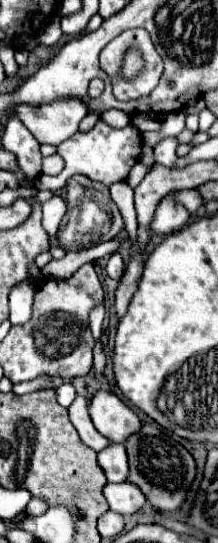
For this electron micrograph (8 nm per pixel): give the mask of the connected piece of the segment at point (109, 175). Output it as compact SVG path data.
M99 119L97 125L89 133L79 133L77 131L73 137L69 137L69 141L63 141L57 147L57 153L65 161L65 169L59 175L55 175L55 177L39 175L35 179L35 187L37 189L59 191L67 183L67 179L73 177L73 175L87 175L89 179L99 181L103 185L125 181L129 171L131 171L131 167L139 161L141 147L143 147L143 139L141 139L141 133L139 133L137 127L127 125L123 129L115 129L115 127L109 127L103 119Z

